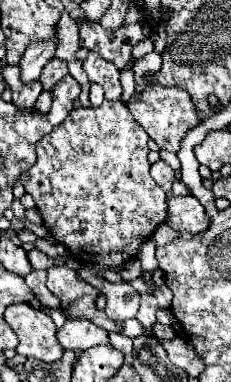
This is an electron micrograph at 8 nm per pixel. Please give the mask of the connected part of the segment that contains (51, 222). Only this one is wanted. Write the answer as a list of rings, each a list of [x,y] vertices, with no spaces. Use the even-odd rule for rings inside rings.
[[[104,102],[98,108],[74,108],[68,118],[58,124],[36,144],[36,164],[28,168],[20,180],[34,198],[48,232],[64,244],[82,264],[100,264],[102,268],[120,270],[138,254],[140,244],[166,220],[166,192],[154,184],[148,162],[148,138],[138,126],[130,110],[122,102]]]

